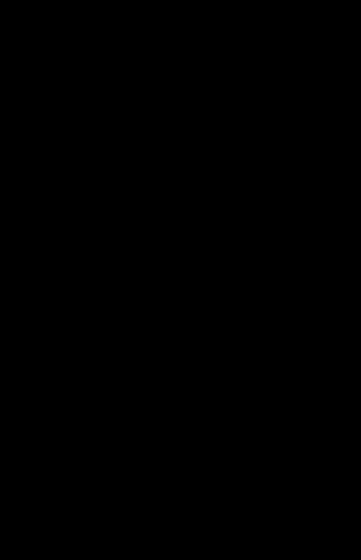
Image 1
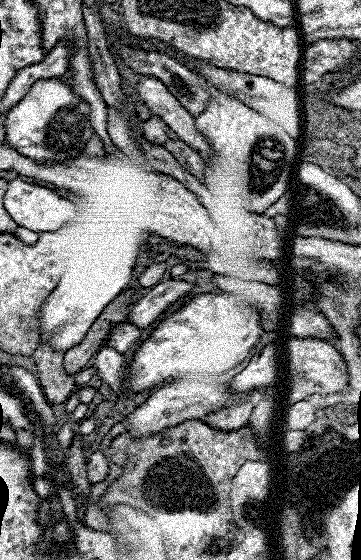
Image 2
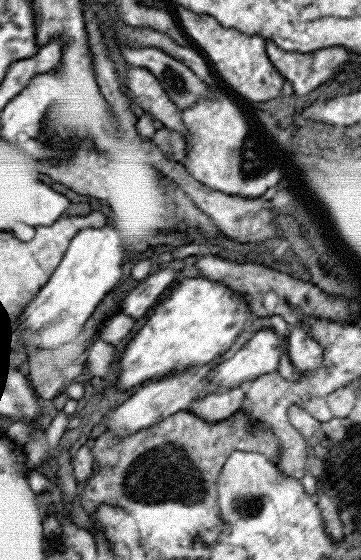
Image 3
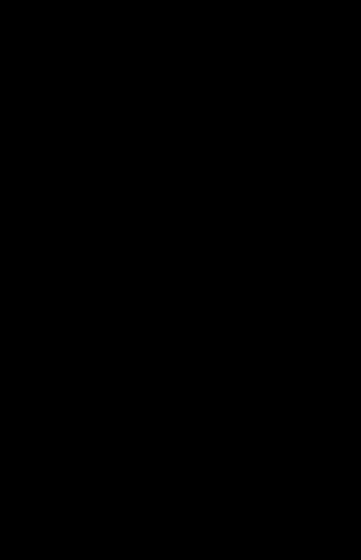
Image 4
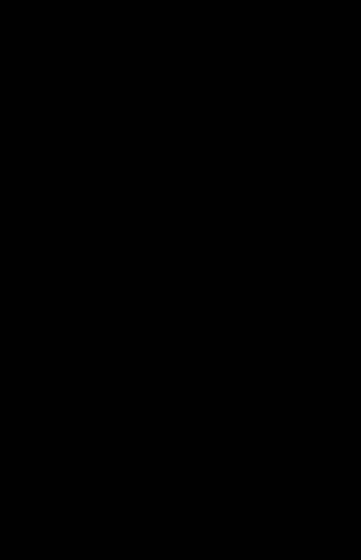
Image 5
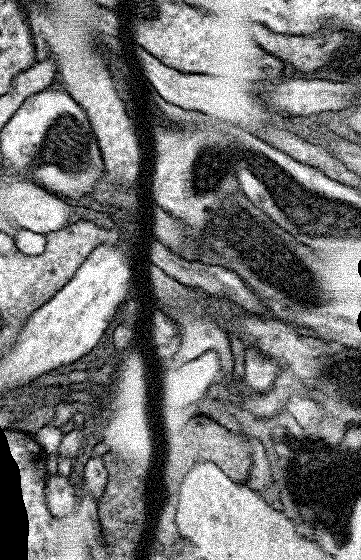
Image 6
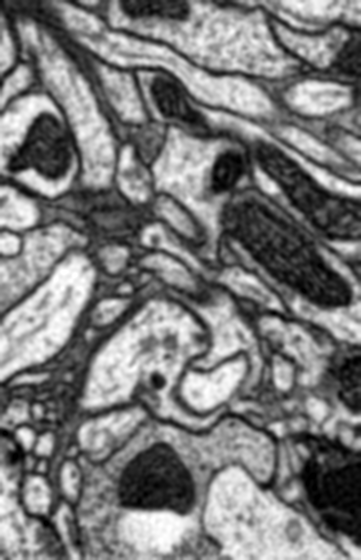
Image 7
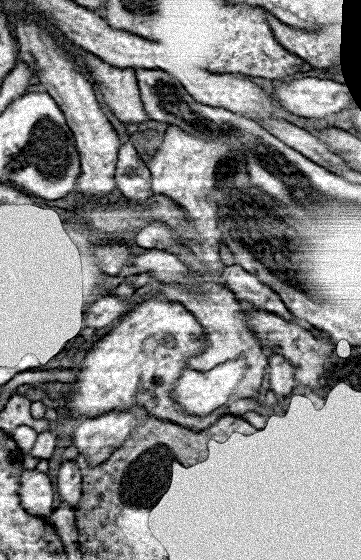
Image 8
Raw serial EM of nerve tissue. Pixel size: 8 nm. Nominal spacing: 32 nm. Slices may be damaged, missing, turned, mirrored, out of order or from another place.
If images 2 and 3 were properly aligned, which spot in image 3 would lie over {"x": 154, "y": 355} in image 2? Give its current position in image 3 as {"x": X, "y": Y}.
{"x": 151, "y": 346}

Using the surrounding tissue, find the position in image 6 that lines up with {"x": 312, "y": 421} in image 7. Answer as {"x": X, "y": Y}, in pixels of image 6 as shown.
{"x": 294, "y": 421}

